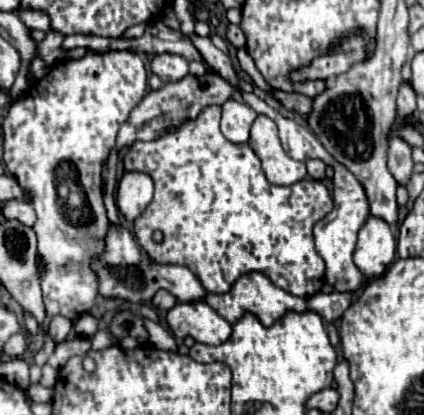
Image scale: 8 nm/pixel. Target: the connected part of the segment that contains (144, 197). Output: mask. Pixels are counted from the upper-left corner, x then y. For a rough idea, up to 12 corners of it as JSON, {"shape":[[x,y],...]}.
{"shape":[[124,173],[116,205],[134,223],[152,201],[146,173]]}

